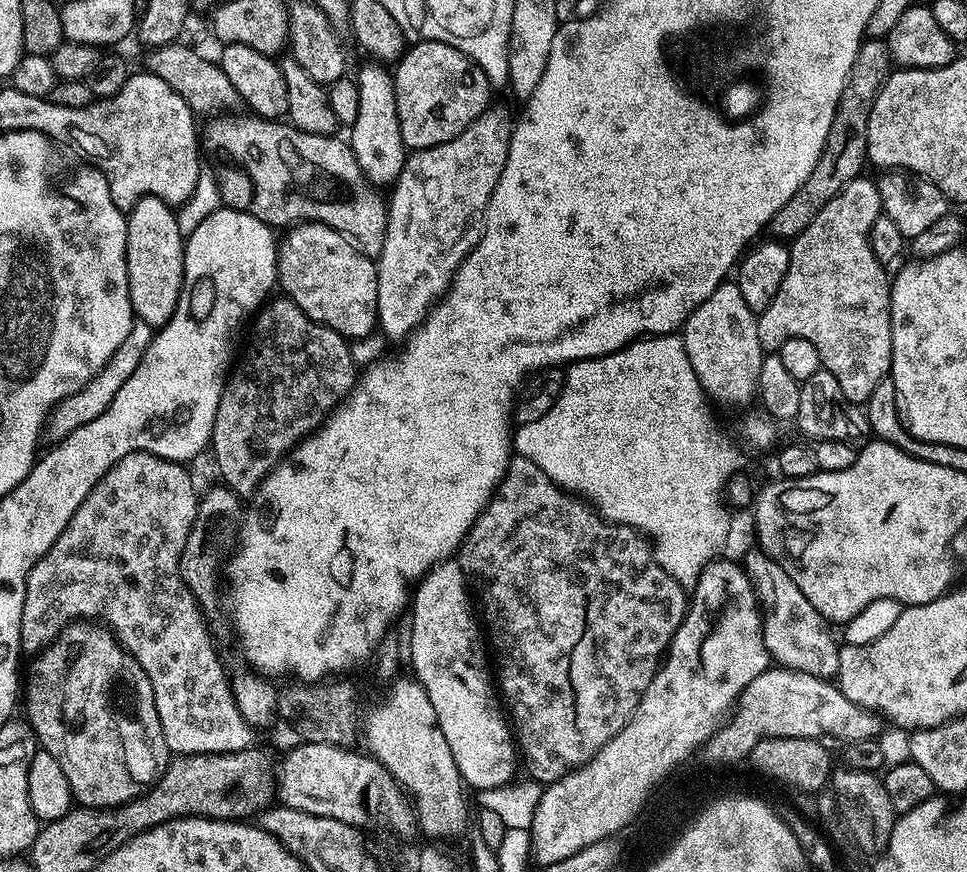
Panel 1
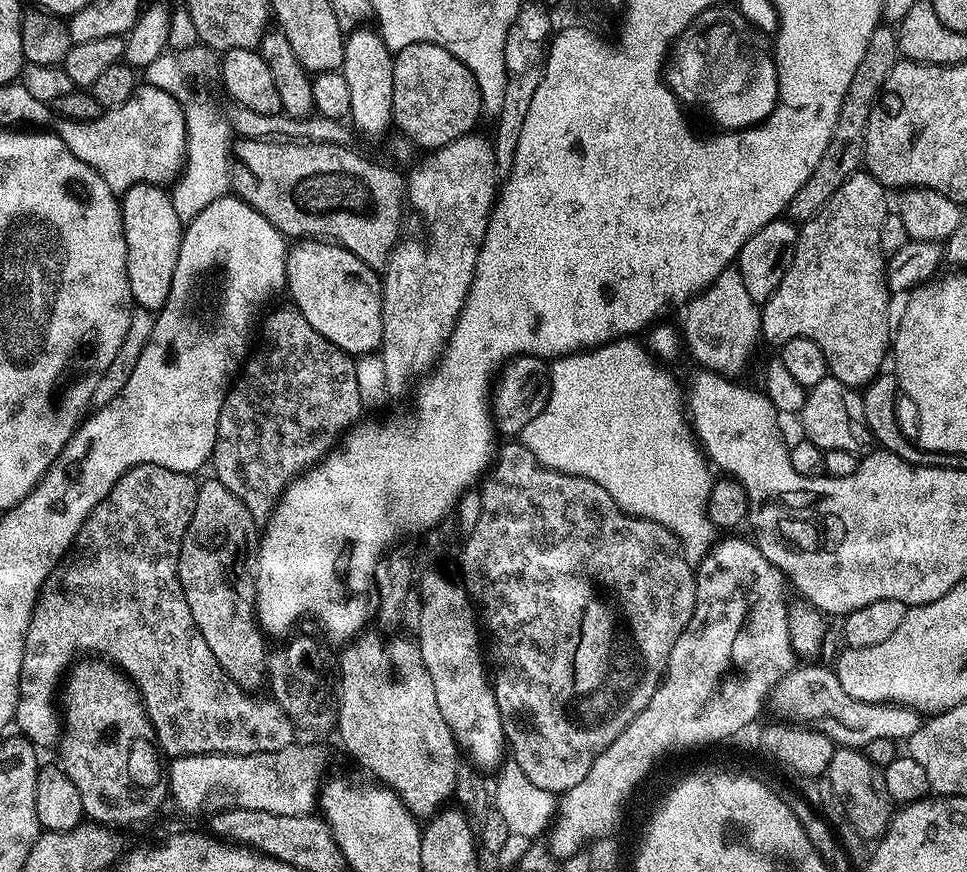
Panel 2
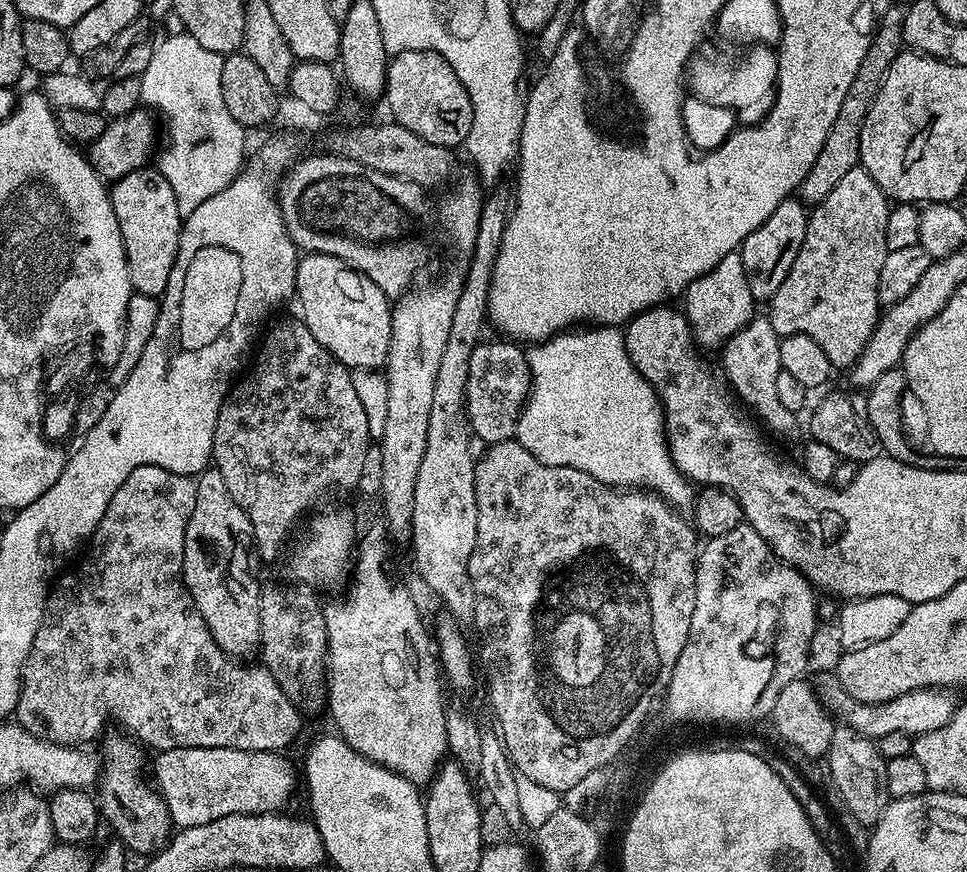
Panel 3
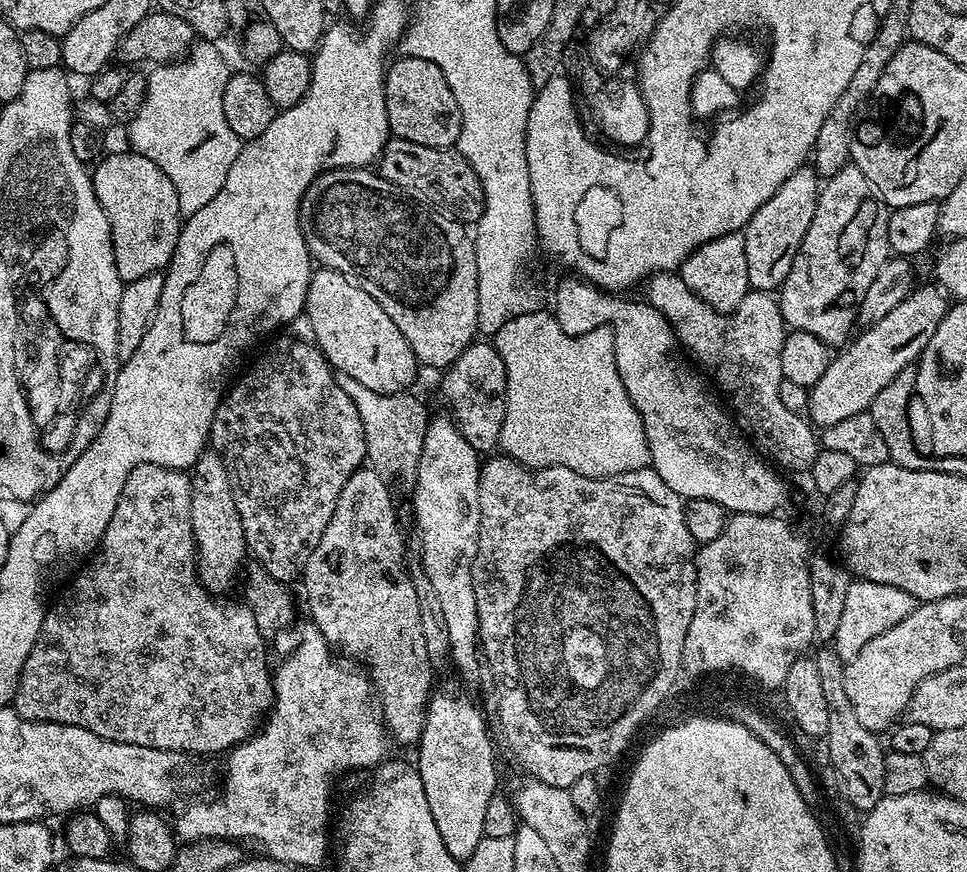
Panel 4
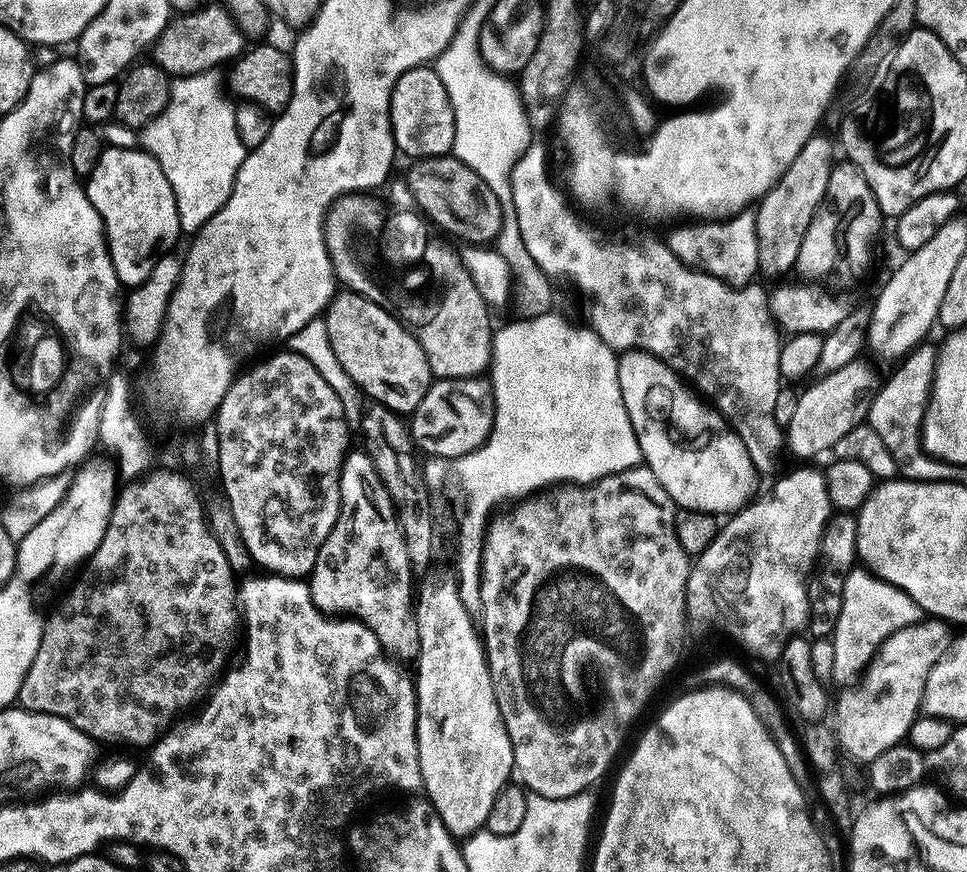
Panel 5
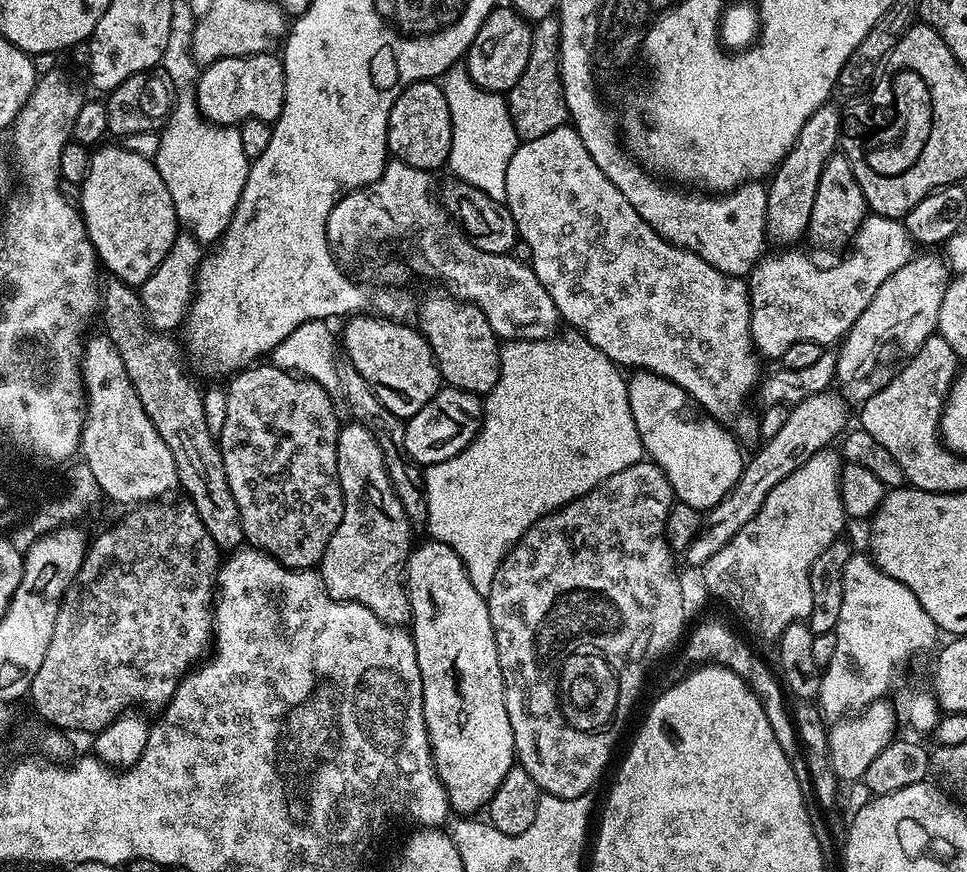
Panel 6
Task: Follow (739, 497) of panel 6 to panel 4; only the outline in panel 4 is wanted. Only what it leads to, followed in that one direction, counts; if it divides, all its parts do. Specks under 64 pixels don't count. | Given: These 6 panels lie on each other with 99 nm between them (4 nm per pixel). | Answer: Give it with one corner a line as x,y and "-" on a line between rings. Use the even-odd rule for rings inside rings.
932,284
915,287
905,300
890,310
890,314
886,314
886,318
867,325
860,337
857,335
847,347
837,351
840,352
837,356
835,353
829,359
826,374
818,378
808,394
807,415
817,429
829,428
834,426
834,422
842,422
845,418
854,418
854,414
869,411
878,393
894,382
902,370
913,367
919,361
924,347
938,330
950,307
944,289

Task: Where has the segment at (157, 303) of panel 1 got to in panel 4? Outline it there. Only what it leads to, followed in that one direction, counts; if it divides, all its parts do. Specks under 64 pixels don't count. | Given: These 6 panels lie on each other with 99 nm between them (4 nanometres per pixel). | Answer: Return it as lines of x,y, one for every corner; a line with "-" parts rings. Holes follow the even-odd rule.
131,150
105,155
95,165
91,178
98,202
110,222
112,253
121,281
163,273
172,261
182,227
178,194
170,178
150,158

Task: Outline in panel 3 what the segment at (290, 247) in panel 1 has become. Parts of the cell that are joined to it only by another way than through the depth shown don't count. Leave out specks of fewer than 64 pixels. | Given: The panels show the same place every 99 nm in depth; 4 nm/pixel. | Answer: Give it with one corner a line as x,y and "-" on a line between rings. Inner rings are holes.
309,252
301,255
296,261
295,299
300,299
300,312
304,325
322,342
322,346
338,362
342,362
349,370
380,370
388,363
388,347
390,346
390,326
392,325
392,304
386,293
370,280
352,268
342,258

